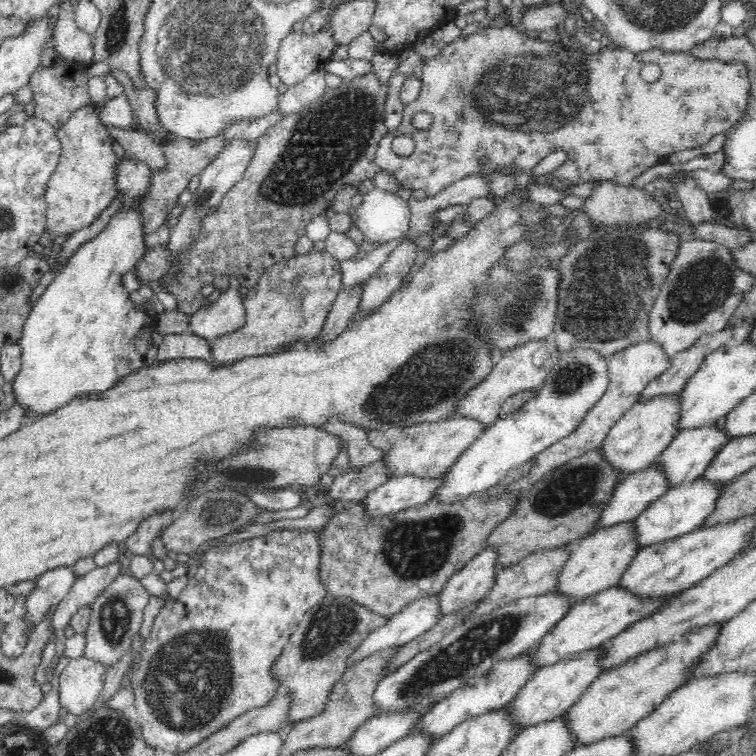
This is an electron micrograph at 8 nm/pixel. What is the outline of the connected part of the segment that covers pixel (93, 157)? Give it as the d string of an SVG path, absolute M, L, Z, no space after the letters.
M92 105L76 110L70 119L56 127L62 152L46 184L46 232L66 236L90 226L116 197L118 156L112 149L112 138L99 120Z

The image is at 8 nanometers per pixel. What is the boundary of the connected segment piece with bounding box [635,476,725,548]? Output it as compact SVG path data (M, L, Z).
M700 476L693 482L670 488L658 500L651 502L635 519L635 536L640 548L681 537L703 527L706 518L710 518L711 511L715 509L715 502L718 502L724 487L720 483L712 483L704 479L704 476Z

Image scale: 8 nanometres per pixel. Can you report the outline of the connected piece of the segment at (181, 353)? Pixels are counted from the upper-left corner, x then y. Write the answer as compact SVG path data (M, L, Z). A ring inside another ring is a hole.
M190 331L166 335L159 346L156 362L188 358L211 360L210 341Z

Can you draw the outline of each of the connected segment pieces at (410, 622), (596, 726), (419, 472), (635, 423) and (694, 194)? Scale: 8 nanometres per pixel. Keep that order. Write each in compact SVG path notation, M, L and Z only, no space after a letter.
M439 594L418 598L398 614L389 617L385 625L367 635L362 644L355 648L350 661L353 664L392 646L401 647L420 637L441 619L445 617L439 612Z
M724 623L690 629L679 640L642 653L624 665L604 670L583 691L578 702L562 716L564 724L571 730L571 736L575 737L578 744L589 745L601 741L602 738L628 732L639 719L646 718L655 707L660 706L671 692L688 683L687 671L711 649Z
M452 416L443 421L433 423L423 422L413 427L404 427L398 433L396 443L385 456L388 471L392 477L405 477L413 475L419 478L444 477L446 472L454 466L456 460L474 439L480 438L488 428L483 422L470 417Z
M678 392L662 394L642 400L629 408L624 416L611 426L610 432L600 446L600 453L612 469L627 475L658 462L660 455L680 431L678 394Z
M676 174L672 178L672 184L676 186L677 196L682 203L682 209L685 212L686 219L693 224L700 224L700 222L708 221L714 222L716 213L714 206L708 198L708 194L702 190L696 181L692 180L678 180L680 176Z

